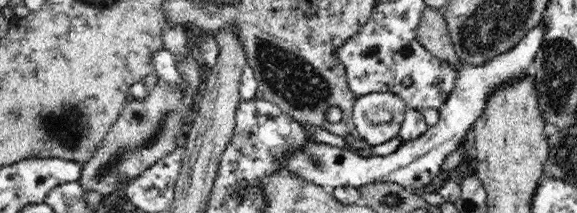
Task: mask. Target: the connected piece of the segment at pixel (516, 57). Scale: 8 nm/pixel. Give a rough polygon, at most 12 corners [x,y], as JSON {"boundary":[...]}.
{"boundary":[[547,26],[459,68],[438,122],[386,156],[316,142],[287,173],[321,187],[433,188],[488,98],[530,75]]}

